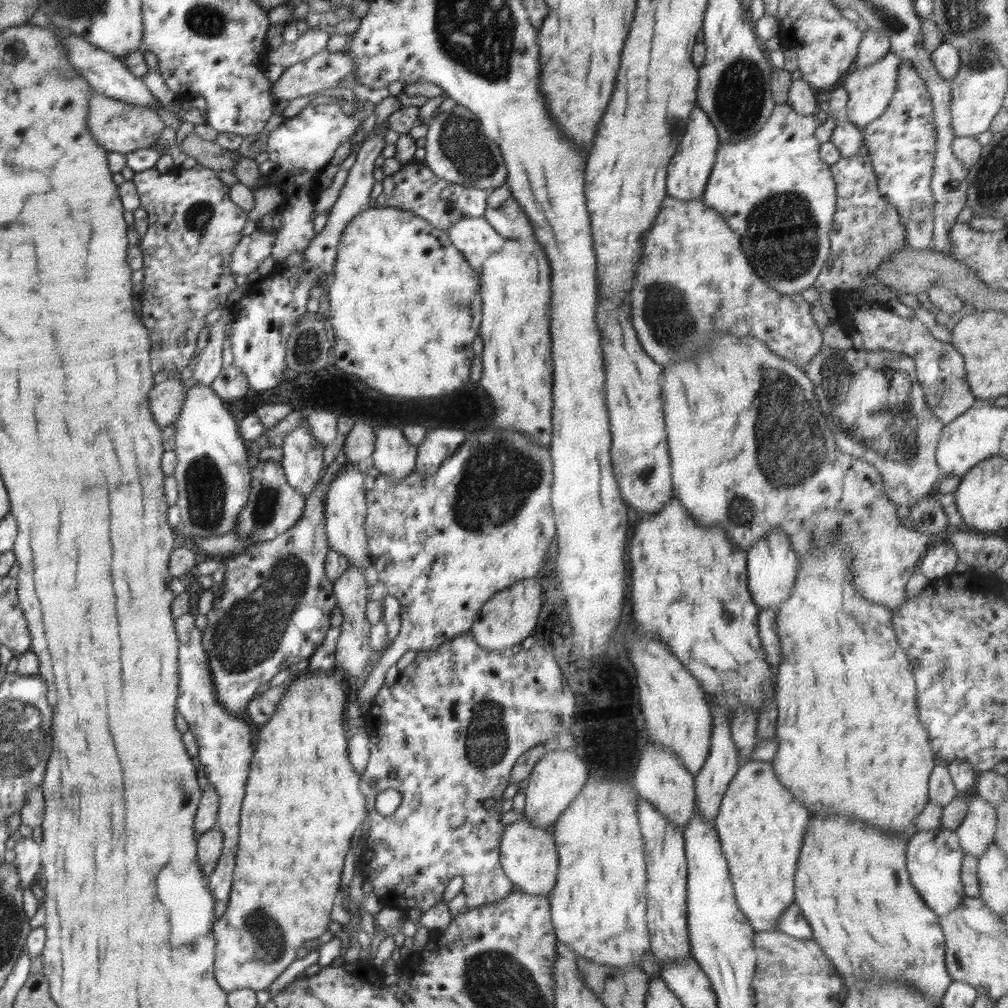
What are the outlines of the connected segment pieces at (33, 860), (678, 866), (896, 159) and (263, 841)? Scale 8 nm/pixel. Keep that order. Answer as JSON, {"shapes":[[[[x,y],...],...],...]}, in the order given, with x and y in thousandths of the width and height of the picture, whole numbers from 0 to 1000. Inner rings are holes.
{"shapes":[[[[23,830],[16,836],[11,847],[15,848],[18,859],[19,879],[22,884],[31,882],[37,875],[35,870],[41,862],[41,836],[37,836],[31,830]]],[[[637,792],[631,800],[633,807],[635,825],[639,832],[639,853],[641,858],[641,884],[642,884],[642,905],[641,917],[645,929],[645,939],[647,945],[653,950],[654,956],[665,955],[675,949],[686,948],[684,938],[684,923],[682,911],[682,853],[680,850],[680,826],[673,818],[669,818],[659,807],[655,807],[645,795]]],[[[895,60],[889,80],[891,85],[881,107],[855,130],[870,175],[872,194],[890,206],[893,220],[899,228],[899,244],[921,247],[925,245],[927,234],[928,199],[923,185],[930,130],[926,103],[917,78],[903,60]]],[[[304,665],[302,667],[293,667],[292,672],[285,678],[285,681],[268,714],[254,724],[252,748],[248,755],[243,791],[239,800],[236,845],[234,846],[227,897],[222,908],[214,913],[209,923],[213,933],[214,944],[213,971],[218,980],[225,985],[238,980],[249,980],[254,984],[256,982],[266,983],[268,976],[286,960],[289,954],[294,952],[294,945],[302,938],[302,935],[313,933],[326,923],[327,916],[330,915],[328,913],[328,904],[331,892],[337,885],[342,849],[347,839],[353,835],[356,826],[359,824],[361,813],[364,811],[364,793],[359,788],[356,779],[358,768],[351,765],[351,761],[347,757],[347,753],[345,753],[345,735],[343,735],[343,728],[341,727],[344,714],[343,705],[341,704],[344,688],[343,680],[335,677],[329,666]]]]}

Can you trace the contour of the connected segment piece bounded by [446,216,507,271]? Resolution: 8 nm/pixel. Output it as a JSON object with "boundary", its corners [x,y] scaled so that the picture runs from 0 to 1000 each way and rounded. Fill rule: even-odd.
{"boundary":[[[479,214],[458,215],[450,219],[442,229],[448,242],[458,250],[471,269],[478,268],[480,259],[498,247],[503,240],[502,236],[494,232]]]}

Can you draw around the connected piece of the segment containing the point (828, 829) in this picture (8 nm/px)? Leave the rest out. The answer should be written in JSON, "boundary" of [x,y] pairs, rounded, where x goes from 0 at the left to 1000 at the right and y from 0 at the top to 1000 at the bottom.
{"boundary":[[[804,810],[789,867],[788,896],[806,922],[806,933],[815,938],[819,949],[831,960],[837,976],[843,978],[861,968],[903,972],[929,997],[944,975],[938,955],[938,929],[932,910],[917,896],[904,877],[899,859],[902,833],[871,822],[857,814],[835,810]]]}

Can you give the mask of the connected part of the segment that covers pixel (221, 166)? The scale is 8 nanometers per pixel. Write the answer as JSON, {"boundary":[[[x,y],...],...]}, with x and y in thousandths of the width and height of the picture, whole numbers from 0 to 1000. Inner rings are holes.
{"boundary":[[[192,131],[188,132],[179,141],[178,148],[185,155],[190,156],[195,163],[214,171],[219,169],[232,171],[236,156],[240,156],[236,149],[222,148],[214,140],[204,140]]]}

